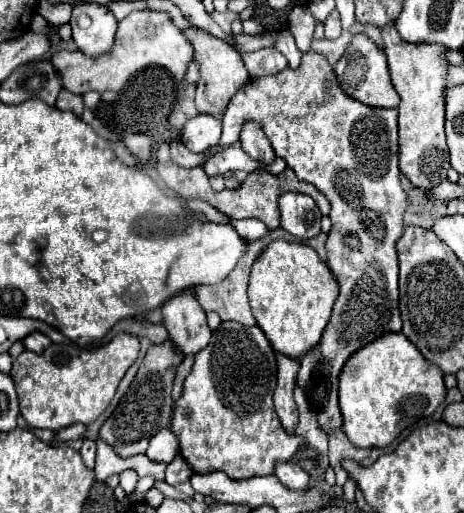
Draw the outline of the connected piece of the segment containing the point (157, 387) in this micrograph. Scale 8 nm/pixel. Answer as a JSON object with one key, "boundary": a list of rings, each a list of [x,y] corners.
{"boundary":[[[167,339],[163,345],[151,345],[147,349],[147,355],[127,389],[127,393],[121,399],[121,405],[117,405],[117,411],[109,417],[109,421],[103,423],[99,437],[109,443],[119,457],[133,457],[139,453],[145,453],[149,447],[149,441],[153,435],[161,431],[169,423],[171,409],[173,409],[173,379],[175,379],[175,369],[181,363],[183,355],[173,347],[173,341]]]}

